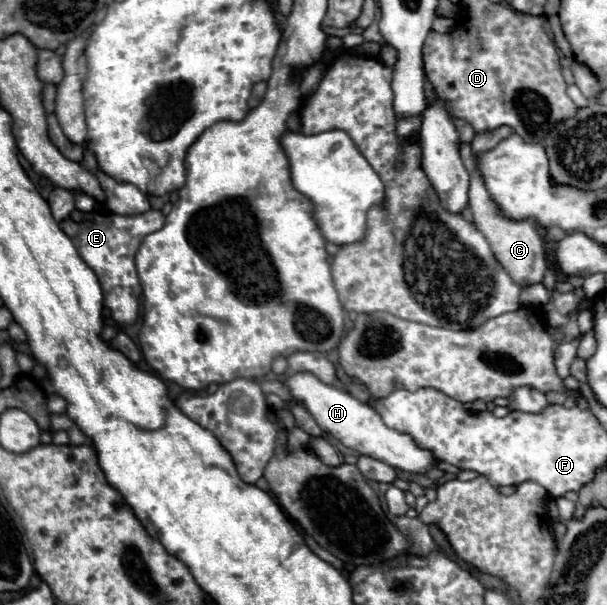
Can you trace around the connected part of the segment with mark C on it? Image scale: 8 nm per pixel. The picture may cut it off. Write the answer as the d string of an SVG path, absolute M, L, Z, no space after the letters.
M462 144L460 152L462 152L462 160L464 160L464 164L466 164L468 172L470 172L468 204L470 204L472 214L474 214L474 224L486 236L486 240L488 240L494 256L496 256L496 260L506 268L506 272L510 272L514 282L518 282L520 286L542 282L544 270L546 270L546 254L544 254L542 236L536 230L536 224L532 220L512 220L512 218L506 218L502 214L500 206L492 200L490 192L484 186L484 180L482 180L480 168L478 168L478 154L472 152L470 144Z

